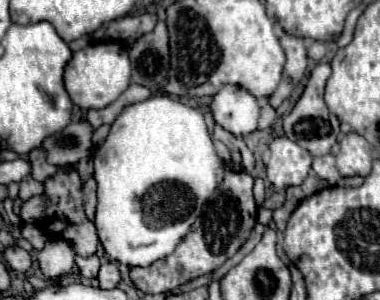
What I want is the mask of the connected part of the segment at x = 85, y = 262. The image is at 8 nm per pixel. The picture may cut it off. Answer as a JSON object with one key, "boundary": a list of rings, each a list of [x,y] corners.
{"boundary":[[[75,254],[75,262],[77,262],[77,266],[85,278],[89,278],[89,280],[97,278],[97,272],[99,272],[99,256],[97,254],[93,254],[93,256]]]}

